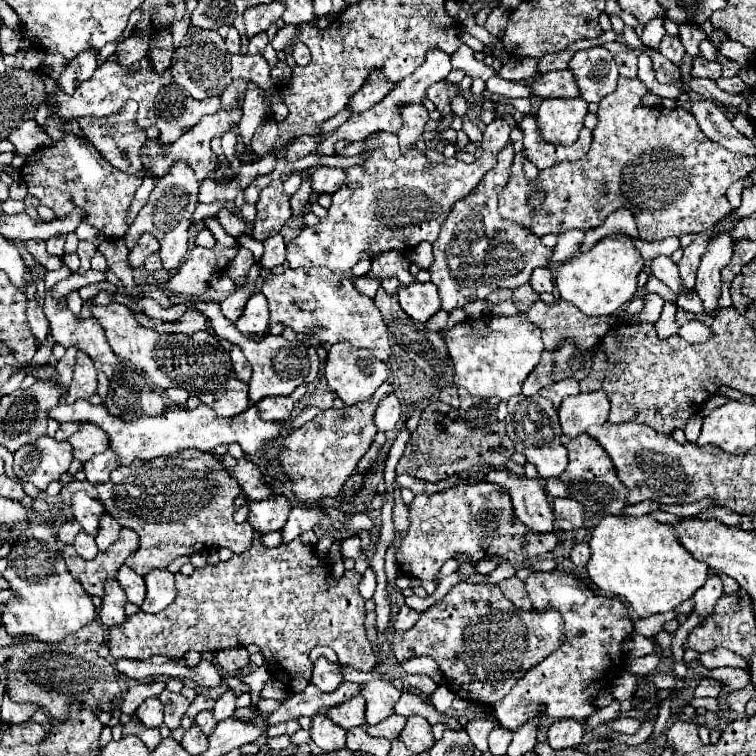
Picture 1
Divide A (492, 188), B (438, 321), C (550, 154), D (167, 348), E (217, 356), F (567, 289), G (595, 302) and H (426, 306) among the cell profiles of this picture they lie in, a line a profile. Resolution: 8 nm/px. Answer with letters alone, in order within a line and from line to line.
A
B
C
D E
F G
H

